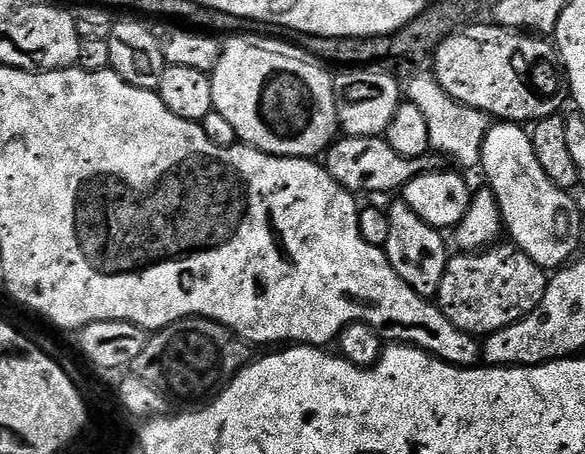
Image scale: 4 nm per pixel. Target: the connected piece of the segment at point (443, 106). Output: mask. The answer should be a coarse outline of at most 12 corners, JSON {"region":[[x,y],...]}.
{"region":[[431,73],[405,83],[429,141],[480,166],[489,116],[449,97]]}

